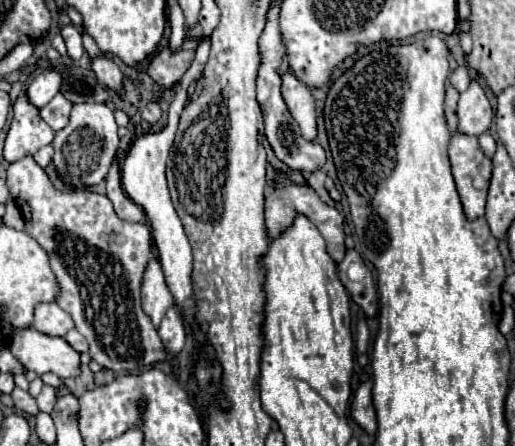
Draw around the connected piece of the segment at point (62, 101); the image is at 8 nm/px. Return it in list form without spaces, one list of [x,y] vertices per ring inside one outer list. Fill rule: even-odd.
[[[56,94],[42,110],[40,110],[40,116],[42,120],[54,130],[62,130],[66,124],[68,124],[68,116],[70,116],[70,108],[72,104],[66,102],[66,98],[62,98],[62,94]]]

